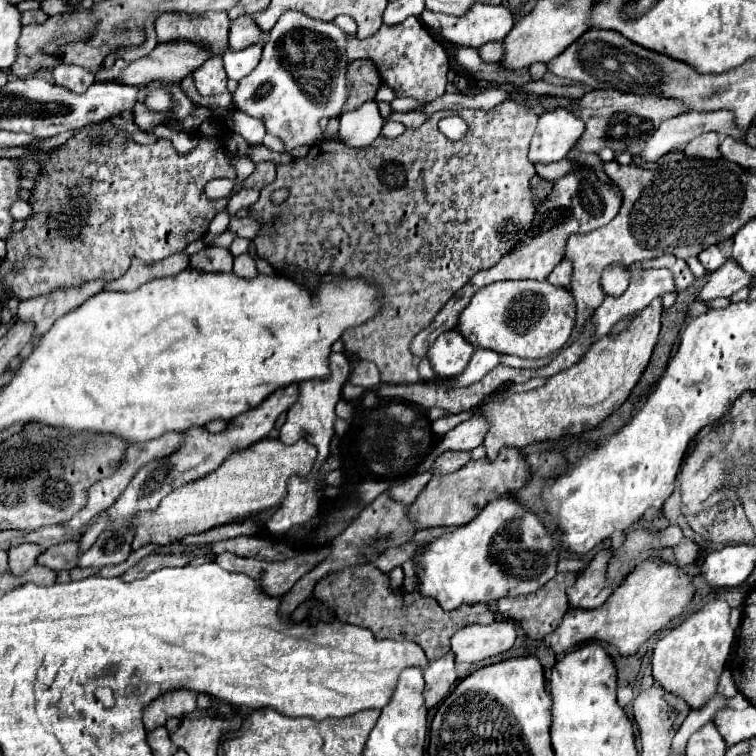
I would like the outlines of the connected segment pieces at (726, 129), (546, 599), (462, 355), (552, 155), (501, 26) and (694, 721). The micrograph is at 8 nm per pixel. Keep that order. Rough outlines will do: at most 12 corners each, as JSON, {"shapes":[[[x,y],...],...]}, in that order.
{"shapes":[[[685,112],[665,120],[639,156],[657,162],[703,132],[745,140],[733,112]],[[559,572],[529,596],[501,598],[497,612],[533,640],[551,634],[569,610],[575,572]],[[451,330],[427,356],[439,378],[459,376],[475,348]],[[567,108],[539,116],[529,160],[557,162],[585,122]],[[475,2],[465,16],[423,10],[435,34],[481,48],[513,28],[509,8]],[[721,694],[705,708],[689,712],[673,738],[671,750],[685,752],[689,736],[721,710]]]}

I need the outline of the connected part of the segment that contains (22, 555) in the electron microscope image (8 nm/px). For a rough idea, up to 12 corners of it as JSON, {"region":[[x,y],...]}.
{"region":[[37,544],[9,550],[11,574],[23,574],[43,552]]}

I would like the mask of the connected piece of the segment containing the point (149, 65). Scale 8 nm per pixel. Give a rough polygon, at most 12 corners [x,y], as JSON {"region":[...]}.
{"region":[[185,40],[157,44],[129,62],[119,82],[179,84],[209,58]]}

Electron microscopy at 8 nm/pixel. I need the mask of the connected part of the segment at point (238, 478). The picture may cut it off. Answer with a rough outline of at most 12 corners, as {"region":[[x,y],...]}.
{"region":[[263,438],[137,514],[133,550],[279,504],[317,450]]}

